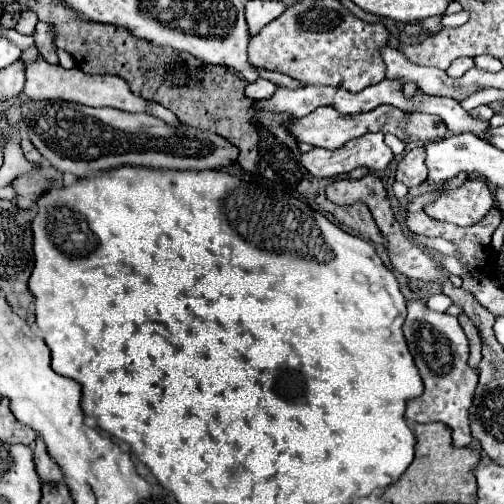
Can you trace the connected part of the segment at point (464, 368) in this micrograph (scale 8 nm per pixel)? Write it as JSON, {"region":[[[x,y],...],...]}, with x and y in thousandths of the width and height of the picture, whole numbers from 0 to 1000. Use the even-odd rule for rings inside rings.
{"region":[[[817,591],[817,595],[810,595],[810,627],[802,635],[802,671],[806,671],[810,694],[821,710],[821,722],[829,730],[833,746],[837,746],[837,758],[841,758],[841,782],[806,798],[806,821],[802,821],[806,833],[813,833],[813,837],[877,837],[877,841],[897,849],[897,885],[909,885],[909,889],[929,885],[937,877],[929,813],[937,806],[937,786],[940,786],[940,774],[944,774],[944,762],[948,762],[948,738],[929,730],[929,722],[925,722],[925,714],[929,714],[929,671],[917,655],[917,647],[889,619],[853,615],[841,595]]]}

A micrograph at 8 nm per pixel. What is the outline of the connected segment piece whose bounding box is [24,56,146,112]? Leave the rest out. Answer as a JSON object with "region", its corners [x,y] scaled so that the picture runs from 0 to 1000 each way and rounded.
{"region":[[[83,111],[71,115],[67,123],[48,123],[48,147],[52,147],[52,167],[48,167],[48,187],[60,198],[87,198],[87,194],[119,194],[119,198],[139,198],[155,202],[167,210],[183,214],[234,214],[250,222],[286,222],[290,198],[270,194],[254,167],[234,155],[234,151],[175,151],[159,135],[139,135],[127,139],[115,127],[95,127]]]}

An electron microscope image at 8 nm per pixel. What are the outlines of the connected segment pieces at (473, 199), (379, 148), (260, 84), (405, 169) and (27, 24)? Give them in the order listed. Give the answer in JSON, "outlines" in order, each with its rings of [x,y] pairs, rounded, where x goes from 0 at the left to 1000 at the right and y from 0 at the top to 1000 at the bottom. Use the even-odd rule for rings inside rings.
{"outlines":[[[[929,353],[913,373],[877,377],[861,401],[845,405],[841,421],[873,440],[937,448],[960,437],[976,409],[980,393],[968,361],[952,353]]],[[[746,262],[746,266],[718,266],[714,274],[698,274],[694,282],[687,282],[687,290],[679,290],[671,298],[623,294],[623,298],[599,306],[599,325],[627,353],[659,353],[671,345],[687,345],[710,329],[730,329],[734,337],[762,337],[778,321],[778,313],[782,313],[782,306],[762,286],[762,266]]],[[[512,155],[508,163],[488,171],[488,187],[500,198],[532,198],[544,183],[548,183],[548,167],[540,167],[536,159],[524,159],[524,155]]],[[[817,294],[802,306],[802,313],[786,329],[786,357],[813,369],[833,369],[849,353],[849,337],[841,329],[841,294]]],[[[50,22],[44,26],[36,48],[30,58],[48,69],[62,69],[75,44],[75,34],[65,22]]]]}

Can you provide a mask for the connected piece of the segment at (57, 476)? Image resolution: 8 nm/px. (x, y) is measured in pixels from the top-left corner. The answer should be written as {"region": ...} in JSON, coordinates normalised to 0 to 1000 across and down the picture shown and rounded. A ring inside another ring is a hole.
{"region":[[[79,865],[71,869],[71,885],[67,885],[67,921],[71,921],[71,937],[83,948],[83,956],[119,956],[127,948],[119,925],[103,913]]]}

